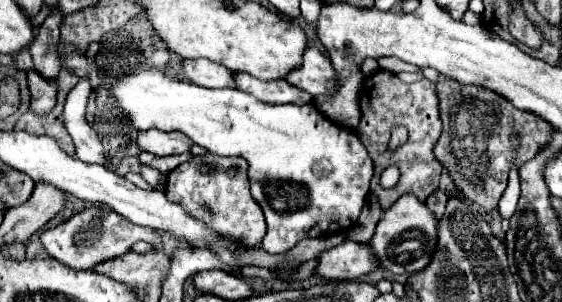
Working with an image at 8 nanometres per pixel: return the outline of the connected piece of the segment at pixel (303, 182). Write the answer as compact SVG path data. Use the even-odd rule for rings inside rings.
M58 40L56 54L62 66L76 74L78 78L84 78L90 82L92 90L98 90L106 86L110 94L114 96L118 110L134 130L164 130L164 132L184 132L194 144L220 154L220 156L240 156L248 162L248 180L250 180L250 192L254 200L260 204L268 232L262 240L262 248L268 254L284 254L292 246L296 246L304 238L320 238L324 234L334 232L346 232L350 230L366 200L370 190L370 178L374 174L374 164L362 146L362 140L358 134L350 128L342 128L334 124L332 120L326 120L322 112L316 106L290 106L290 104L266 104L258 98L242 92L242 90L212 90L202 88L190 82L182 82L176 78L166 76L164 72L150 68L140 74L128 74L124 78L116 78L112 82L104 80L102 68L98 66L96 58L90 58L88 52L82 52L78 46L70 42Z

